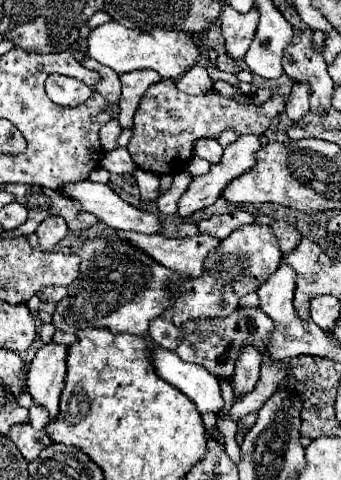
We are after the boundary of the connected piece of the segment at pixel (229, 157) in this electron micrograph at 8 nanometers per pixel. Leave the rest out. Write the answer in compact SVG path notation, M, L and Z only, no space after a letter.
M244 134L244 136L240 136L234 144L226 146L220 164L212 166L208 174L192 178L192 184L188 186L188 190L184 192L184 196L182 196L180 202L178 202L178 214L180 214L180 216L190 216L190 214L196 212L196 210L202 210L202 208L206 208L206 206L212 206L212 204L216 202L216 198L222 196L224 188L226 188L234 178L242 176L244 172L248 172L250 168L256 166L254 154L256 154L260 148L262 148L262 142L260 142L260 136L256 136L256 134Z

